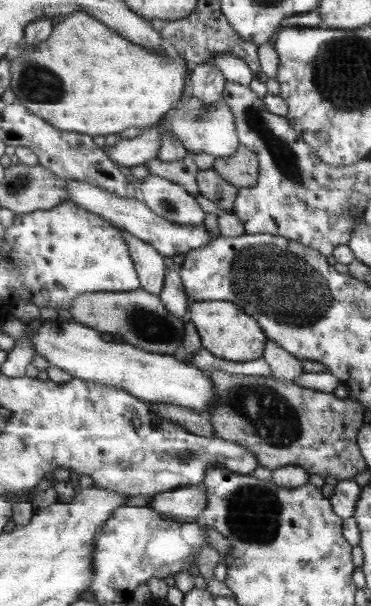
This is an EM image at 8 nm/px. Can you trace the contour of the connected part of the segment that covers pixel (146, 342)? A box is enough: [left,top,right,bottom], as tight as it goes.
[70,288,185,359]

